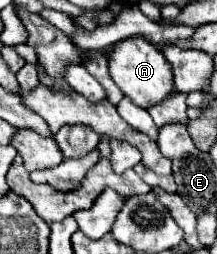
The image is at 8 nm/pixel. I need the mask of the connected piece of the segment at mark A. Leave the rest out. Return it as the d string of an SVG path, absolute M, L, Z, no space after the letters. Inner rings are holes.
M127 38L119 40L109 50L109 74L113 82L121 88L121 92L131 98L137 106L149 108L157 102L161 102L169 92L173 92L173 80L171 80L171 66L155 48L151 42L143 38Z

